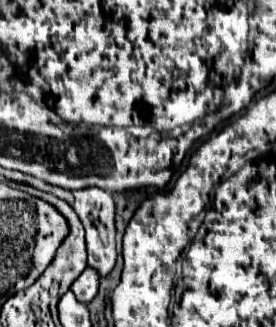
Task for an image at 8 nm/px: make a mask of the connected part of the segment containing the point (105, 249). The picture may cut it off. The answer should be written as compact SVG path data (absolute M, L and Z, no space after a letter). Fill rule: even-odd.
M18 174L18 182L30 184L42 192L50 192L62 200L66 200L78 214L84 230L86 230L86 246L88 246L88 266L96 268L100 276L106 276L116 264L116 226L114 226L114 198L104 190L60 190L56 186L46 186L46 182L38 182L38 178L26 178L26 174Z

